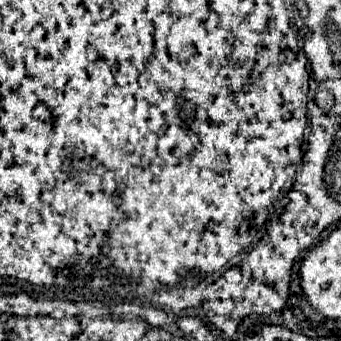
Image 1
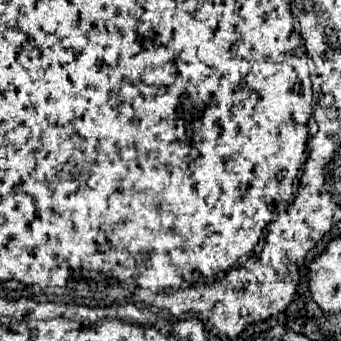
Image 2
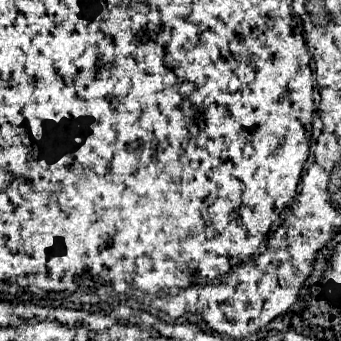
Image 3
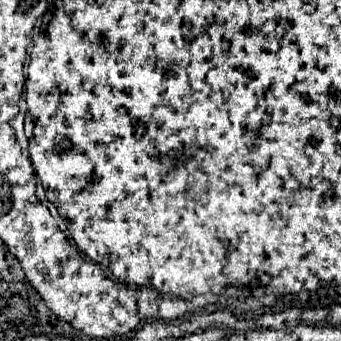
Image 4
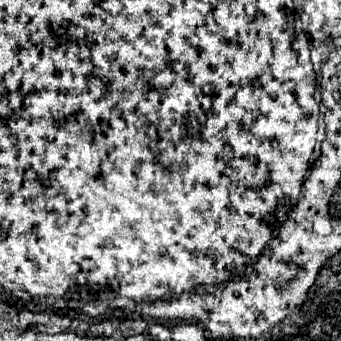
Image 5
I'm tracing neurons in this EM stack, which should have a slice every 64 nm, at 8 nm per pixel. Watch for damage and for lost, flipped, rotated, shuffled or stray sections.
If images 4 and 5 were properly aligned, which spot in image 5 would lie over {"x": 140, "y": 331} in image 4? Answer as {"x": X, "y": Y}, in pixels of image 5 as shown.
{"x": 200, "y": 331}

